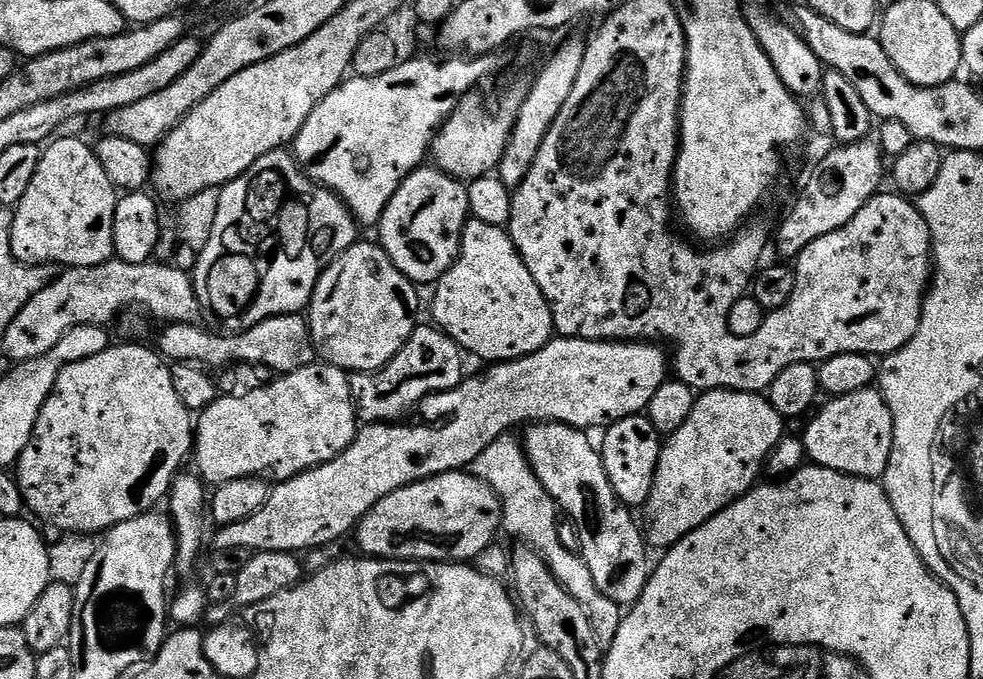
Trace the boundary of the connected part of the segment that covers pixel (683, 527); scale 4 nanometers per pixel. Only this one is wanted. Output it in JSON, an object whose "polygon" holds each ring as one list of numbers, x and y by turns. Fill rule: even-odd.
{"polygon":[[727,390,697,395,688,421,674,433,675,438,669,439,669,444,667,441,661,447,652,493,646,497,647,543,653,549,667,550,733,500,740,499,761,479,760,467,775,450,784,425,763,395]]}

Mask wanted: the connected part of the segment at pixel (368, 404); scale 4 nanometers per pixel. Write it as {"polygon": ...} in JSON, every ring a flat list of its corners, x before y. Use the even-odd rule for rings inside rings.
{"polygon":[[421,323,410,334,402,350,378,372,362,372,351,377,352,394,361,421,370,424,400,422,408,411,415,409,436,392,449,392,466,378,465,353,456,341,431,323]]}

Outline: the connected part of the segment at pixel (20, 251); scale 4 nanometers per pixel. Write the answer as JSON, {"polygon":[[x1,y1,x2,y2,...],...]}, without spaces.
{"polygon":[[53,139,43,149,38,170,34,170,34,178,30,178,30,186,20,200,12,227,12,249,24,264,59,264,68,268,98,266,113,259,116,250,114,210,118,192,89,145,87,148,80,140,60,139]]}

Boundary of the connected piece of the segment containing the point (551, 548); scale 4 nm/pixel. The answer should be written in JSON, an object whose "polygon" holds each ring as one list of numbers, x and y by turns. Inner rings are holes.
{"polygon":[[512,434,502,435,494,442,490,442,490,446,484,451,483,459,488,460,488,473,486,473,488,485,500,495,502,516,507,527,509,524,514,535,521,536,524,539,521,541,527,542,548,561,552,573,558,578,562,587,588,612,590,626,601,648,606,650,614,642,614,634,618,634,618,626,622,619,621,605,606,598,606,594,602,594,602,590,594,586,594,577,590,574,590,566,586,566,583,555,564,548,559,534,556,533,556,516,558,517,556,501,533,472,532,463,528,461,528,453,525,452,523,443,514,437]]}

